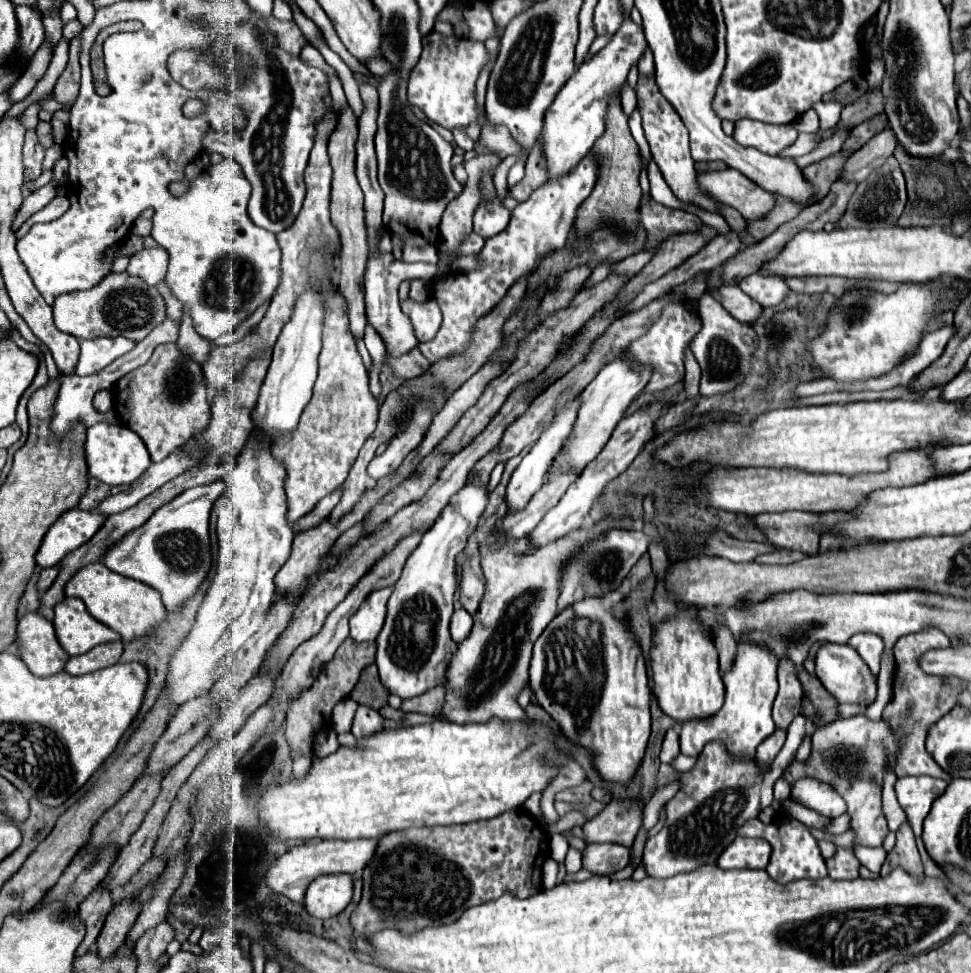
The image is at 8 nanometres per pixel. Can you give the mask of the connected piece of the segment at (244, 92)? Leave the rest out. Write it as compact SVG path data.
M258 18L232 28L232 36L218 40L214 48L218 48L220 54L254 54L258 68L256 74L240 86L232 84L232 92L246 112L246 126L242 130L228 132L208 130L202 136L202 146L206 152L218 152L224 158L238 160L252 184L248 218L256 226L278 234L292 226L302 208L306 196L304 154L310 154L314 146L316 120L324 116L324 92L328 92L330 80L322 70L280 50L274 36L266 30L266 22Z

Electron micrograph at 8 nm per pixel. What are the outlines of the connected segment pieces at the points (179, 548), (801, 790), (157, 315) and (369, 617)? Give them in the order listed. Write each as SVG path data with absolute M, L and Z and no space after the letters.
M216 480L212 484L196 486L184 490L184 494L176 496L164 508L158 508L144 526L136 528L118 540L108 552L104 552L102 562L112 570L128 578L136 578L152 588L156 588L162 596L162 602L168 610L180 608L202 584L210 570L210 538L208 538L208 518L212 504L226 490L226 480Z
M808 776L804 780L796 780L790 800L828 818L836 818L846 812L844 798L830 784Z
M112 272L90 290L62 294L56 298L52 310L58 330L76 338L124 336L128 340L140 342L166 318L166 302L156 286L148 286L138 276L130 276L128 272Z
M390 588L376 590L364 600L350 620L350 638L356 642L374 642L380 634L386 616L386 602L390 598Z

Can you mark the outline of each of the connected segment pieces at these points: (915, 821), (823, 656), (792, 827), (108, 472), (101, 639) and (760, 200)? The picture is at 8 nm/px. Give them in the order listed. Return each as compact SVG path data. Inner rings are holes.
M904 776L898 778L898 802L904 808L916 838L922 834L922 822L930 812L932 802L946 790L948 782L932 776Z
M826 642L814 658L816 664L816 676L818 680L824 684L824 688L836 696L836 700L840 704L850 702L850 704L862 704L868 706L876 700L876 680L872 680L874 676L870 674L870 668L866 666L864 660L860 660L860 654L850 648L848 644L832 644Z
M792 816L772 820L770 824L764 824L758 818L754 818L754 820L744 822L736 832L738 832L738 836L754 836L754 838L764 838L770 842L772 856L770 856L770 864L766 866L766 872L770 874L770 878L778 880L780 884L800 880L800 878L816 880L816 878L826 876L826 862L820 854L818 840L810 834L810 830L802 822L798 822Z
M94 424L88 428L86 438L86 458L90 476L108 484L108 486L128 486L138 480L146 468L152 464L150 454L142 442L142 438L126 426L110 426L110 424Z
M64 598L54 608L54 628L60 646L70 654L78 656L88 652L92 646L120 640L120 634L106 624L94 620L80 598Z
M738 170L698 174L700 186L726 206L736 208L746 220L762 220L774 208L774 196L742 176Z

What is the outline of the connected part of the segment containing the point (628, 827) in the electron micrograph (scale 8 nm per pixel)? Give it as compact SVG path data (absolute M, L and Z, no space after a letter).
M612 800L598 816L586 822L586 842L618 842L632 846L644 818L640 800Z

